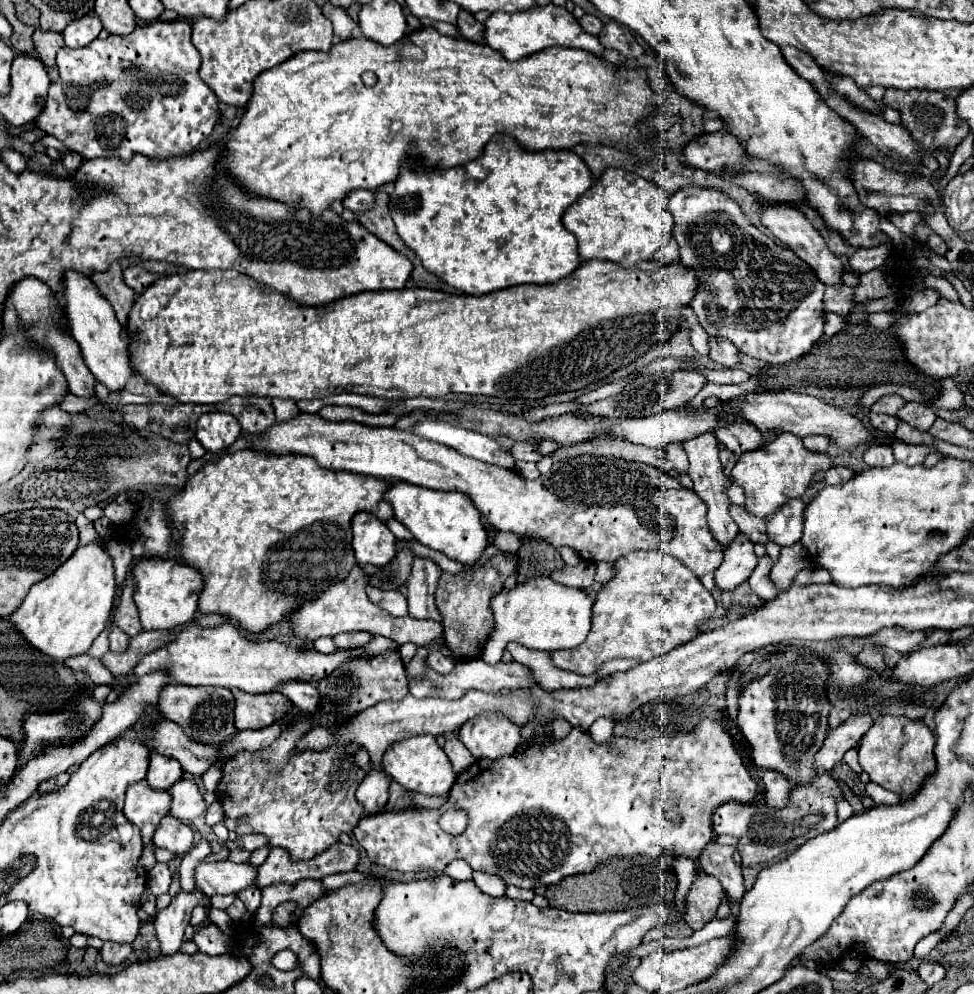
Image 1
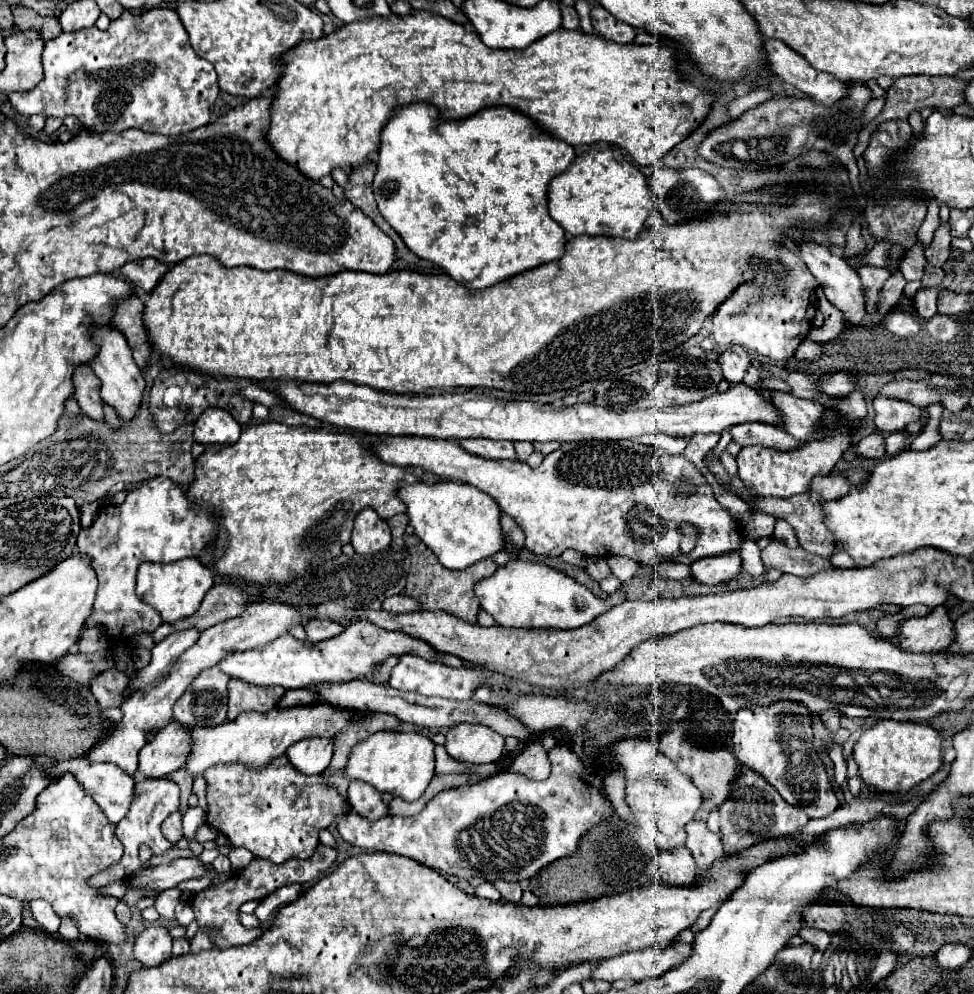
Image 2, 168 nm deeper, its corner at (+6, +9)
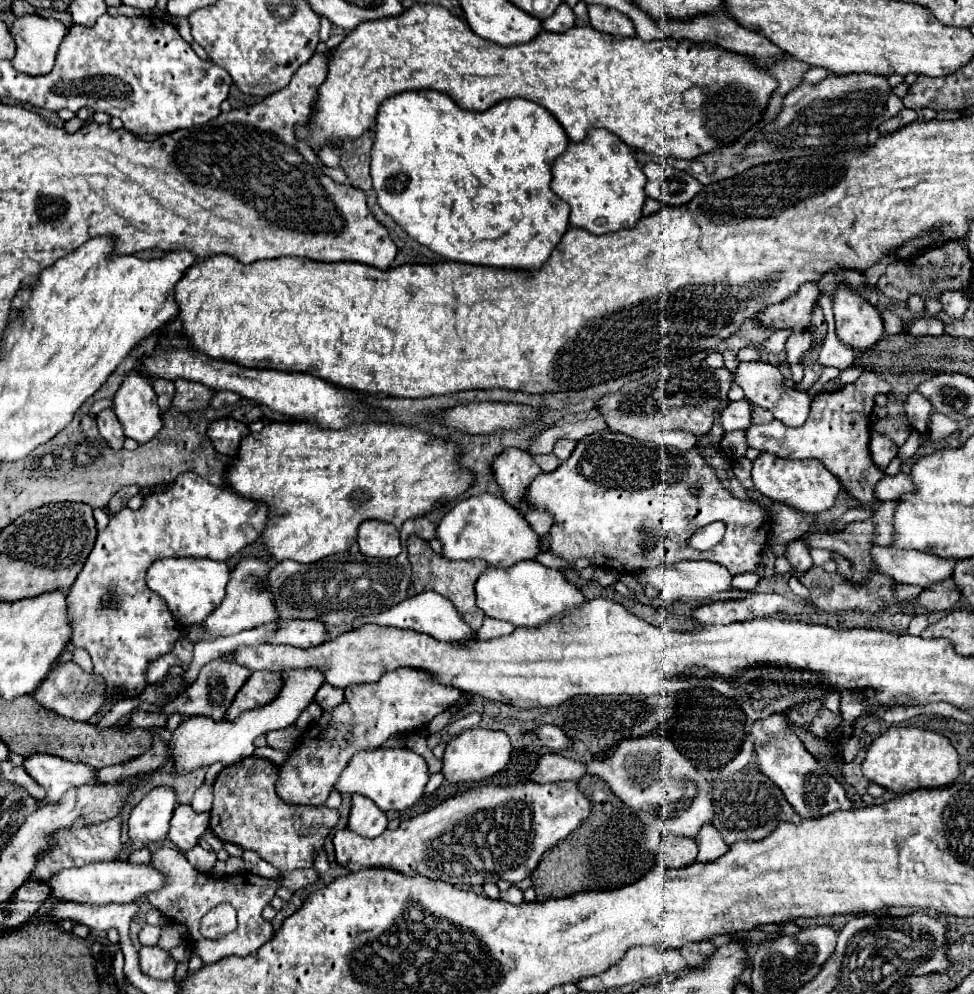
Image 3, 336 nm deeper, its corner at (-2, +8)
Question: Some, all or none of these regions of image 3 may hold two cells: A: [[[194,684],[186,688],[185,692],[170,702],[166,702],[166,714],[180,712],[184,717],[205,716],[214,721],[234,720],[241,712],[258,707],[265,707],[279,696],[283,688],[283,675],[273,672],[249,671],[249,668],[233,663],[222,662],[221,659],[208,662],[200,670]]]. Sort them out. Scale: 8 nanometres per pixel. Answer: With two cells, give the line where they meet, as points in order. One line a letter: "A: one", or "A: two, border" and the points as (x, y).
A: two, border (251, 672), (232, 698), (225, 711), (225, 718)

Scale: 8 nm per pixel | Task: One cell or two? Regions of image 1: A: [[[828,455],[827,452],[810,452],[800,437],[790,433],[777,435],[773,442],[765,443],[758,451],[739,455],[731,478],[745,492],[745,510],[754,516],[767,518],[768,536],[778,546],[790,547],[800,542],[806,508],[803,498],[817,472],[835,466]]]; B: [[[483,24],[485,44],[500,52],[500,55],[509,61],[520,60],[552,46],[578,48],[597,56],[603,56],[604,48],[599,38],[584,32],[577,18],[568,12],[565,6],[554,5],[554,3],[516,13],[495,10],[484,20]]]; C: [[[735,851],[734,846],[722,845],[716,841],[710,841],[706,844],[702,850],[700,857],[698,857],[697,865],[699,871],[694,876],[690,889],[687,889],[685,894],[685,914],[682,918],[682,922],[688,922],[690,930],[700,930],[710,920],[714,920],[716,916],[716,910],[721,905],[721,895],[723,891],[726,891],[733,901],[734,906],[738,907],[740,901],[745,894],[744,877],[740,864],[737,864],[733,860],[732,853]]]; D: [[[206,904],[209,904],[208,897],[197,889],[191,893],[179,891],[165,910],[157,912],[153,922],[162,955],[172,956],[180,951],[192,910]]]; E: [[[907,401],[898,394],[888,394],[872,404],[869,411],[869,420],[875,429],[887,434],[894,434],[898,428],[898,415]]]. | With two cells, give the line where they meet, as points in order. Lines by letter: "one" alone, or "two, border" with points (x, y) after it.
A: two, border (802, 499), (791, 498), (767, 518)
B: one
C: two, border (699, 871), (702, 870), (705, 873), (710, 873), (723, 890)
D: one
E: two, border (870, 411), (884, 413), (897, 414)

